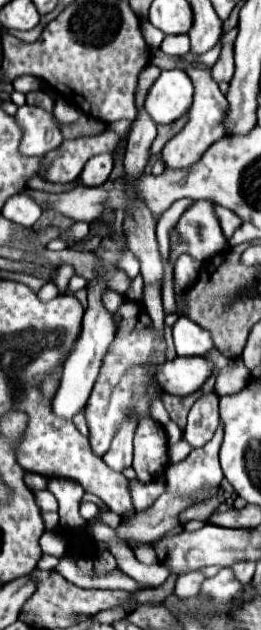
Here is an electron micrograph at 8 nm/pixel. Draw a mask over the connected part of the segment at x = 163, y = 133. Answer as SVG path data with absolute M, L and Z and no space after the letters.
M187 117L179 119L179 123L173 123L171 127L165 127L165 125L159 125L159 127L157 127L157 137L155 137L155 141L153 141L151 149L149 149L149 159L161 153L163 145L165 145L171 137L175 137L175 135L181 131L181 127L185 125L185 121L187 121Z

